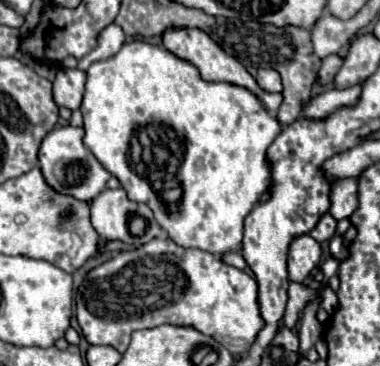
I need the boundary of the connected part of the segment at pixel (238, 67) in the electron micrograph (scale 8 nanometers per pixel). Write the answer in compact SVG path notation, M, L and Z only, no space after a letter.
M190 28L190 30L166 30L164 34L164 48L170 50L174 56L190 62L192 66L198 68L200 72L200 78L206 80L206 82L228 82L228 84L236 84L236 86L242 86L242 88L248 88L252 94L256 94L260 98L260 102L264 104L264 108L270 112L270 114L276 114L278 106L282 104L282 94L268 94L264 90L258 88L256 80L248 74L248 70L238 62L234 60L232 56L228 56L208 34L204 34L202 30L198 28Z

